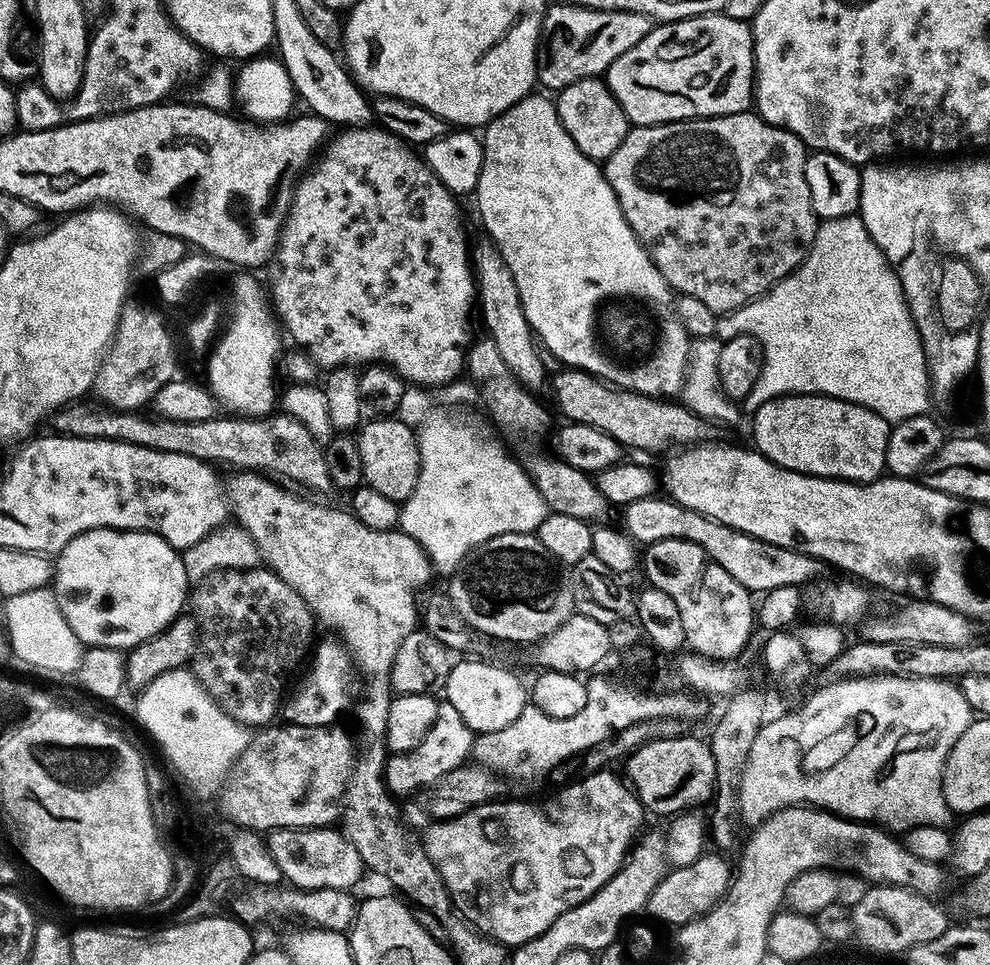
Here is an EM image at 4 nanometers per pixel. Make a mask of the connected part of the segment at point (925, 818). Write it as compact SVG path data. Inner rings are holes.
M865 674L841 678L835 684L822 684L819 687L796 710L774 720L765 721L757 737L754 738L748 765L742 773L743 779L746 781L746 793L742 798L743 819L747 823L749 821L749 825L755 826L784 808L811 806L833 812L837 816L846 816L849 820L871 822L885 830L895 830L900 834L904 834L912 828L922 827L924 824L941 827L947 825L947 820L953 819L954 813L944 796L944 768L953 746L957 744L958 738L962 738L966 726L970 726L974 719L970 702L966 702L959 683L953 682L951 679L935 680L934 678L914 678L913 676ZM826 748L836 748L836 758L828 766L826 766Z

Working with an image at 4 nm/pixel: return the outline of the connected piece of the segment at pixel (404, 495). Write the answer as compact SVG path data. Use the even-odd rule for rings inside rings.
M372 420L366 424L359 429L360 436L355 437L364 476L363 483L391 500L408 500L410 494L414 494L414 486L418 486L420 473L420 447L414 428L400 420Z

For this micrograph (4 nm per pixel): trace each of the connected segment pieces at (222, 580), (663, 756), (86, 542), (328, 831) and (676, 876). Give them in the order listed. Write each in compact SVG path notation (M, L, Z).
M257 566L246 569L223 568L217 572L207 573L199 583L201 584L198 585L197 588L195 585L194 591L190 596L190 608L195 615L198 626L200 627L200 646L196 650L195 660L193 660L190 665L191 671L195 673L201 686L203 686L205 690L213 696L217 703L220 704L220 707L225 714L229 715L230 718L237 720L240 724L247 726L249 729L263 729L265 726L271 725L273 721L275 721L272 719L274 719L275 716L277 718L278 713L281 711L282 701L286 696L284 687L288 684L288 675L290 675L300 663L303 665L306 657L309 655L310 647L313 643L312 631L314 631L315 628L318 628L317 621L312 614L312 609L308 607L308 603L303 600L302 597L290 587L290 585L286 582L282 582L282 578L278 578L275 572L267 566Z
M670 736L666 740L649 739L646 748L656 752L656 760L650 753L634 756L628 762L631 787L656 812L679 814L699 809L716 792L716 767L714 754L707 743L696 736Z
M95 528L89 532L78 534L58 553L54 560L54 593L58 606L61 608L62 614L66 618L66 622L71 630L74 630L77 641L89 648L110 646L111 648L119 648L121 650L131 650L134 646L154 638L154 634L158 634L163 628L170 626L170 622L174 622L177 616L185 611L186 601L190 596L188 580L190 581L190 574L183 566L181 553L177 549L172 548L167 541L154 532L122 532L119 528Z
M329 826L326 828L285 828L284 856L282 855L283 879L293 888L302 888L305 892L329 888L330 890L352 890L359 882L360 875L365 875L366 869L358 850L354 848L354 842L348 840L339 827Z
M708 850L698 858L698 862L690 862L690 866L665 871L658 886L654 886L654 894L650 894L647 915L657 916L668 924L676 924L675 926L686 925L691 920L704 916L728 894L734 868L733 865L732 868L728 865L727 859L729 860L729 857L719 851Z

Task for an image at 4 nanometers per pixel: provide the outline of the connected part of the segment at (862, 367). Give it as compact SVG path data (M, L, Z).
M859 215L823 221L816 229L812 248L800 267L795 268L785 280L774 285L765 296L759 296L757 300L752 300L741 308L735 308L733 312L717 315L714 336L720 341L726 341L735 336L753 336L762 346L764 364L760 367L760 377L758 382L754 382L750 394L742 401L743 407L746 406L749 410L762 407L763 404L770 402L776 396L833 396L839 400L849 400L851 404L861 404L863 408L878 413L889 422L899 422L906 419L907 416L913 415L912 384L918 383L920 376L922 380L922 365L925 363L924 347L920 341L912 312L908 308L908 299L904 297L904 291L900 289L896 274L892 271L892 265L882 254L880 247L870 238L870 234Z

